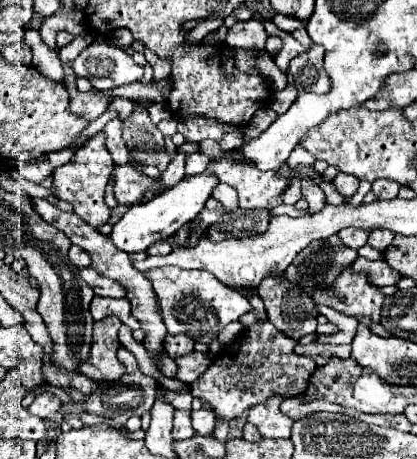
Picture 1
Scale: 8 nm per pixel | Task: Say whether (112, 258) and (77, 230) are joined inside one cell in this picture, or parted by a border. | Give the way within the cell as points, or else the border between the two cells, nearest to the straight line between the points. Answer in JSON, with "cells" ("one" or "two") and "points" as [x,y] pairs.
{"cells":"one","points":[[81,228]]}

